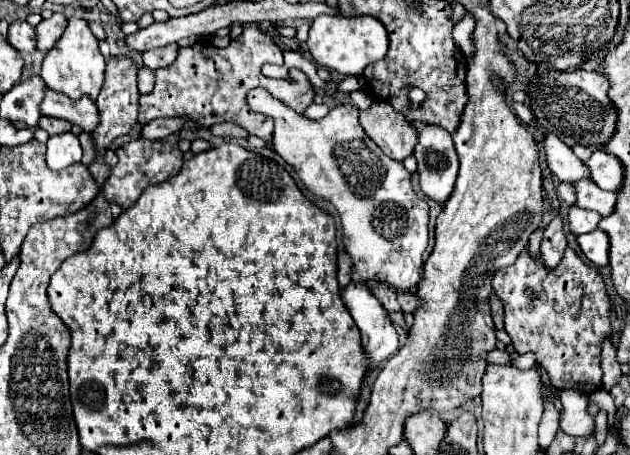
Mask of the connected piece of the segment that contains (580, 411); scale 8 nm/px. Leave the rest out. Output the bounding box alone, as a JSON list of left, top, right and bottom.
[559,389,595,437]

